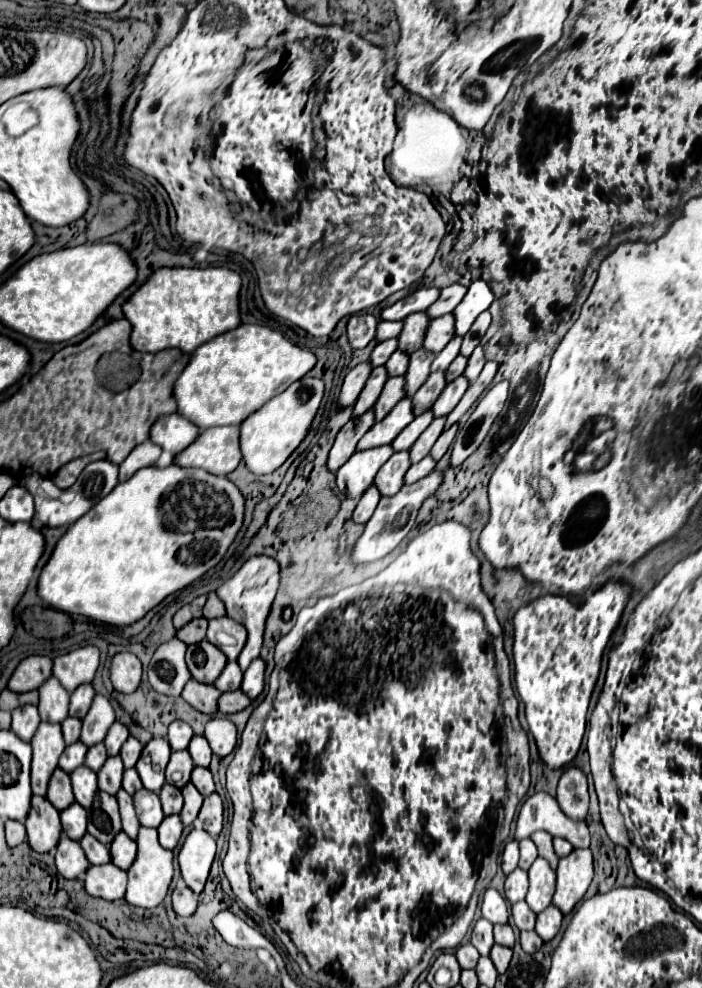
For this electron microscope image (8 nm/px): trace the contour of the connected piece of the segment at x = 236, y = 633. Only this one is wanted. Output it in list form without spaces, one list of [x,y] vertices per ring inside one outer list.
[[[222,617],[222,619],[210,619],[208,625],[208,641],[212,645],[216,645],[230,661],[236,661],[240,655],[240,649],[244,649],[246,645],[246,629],[244,625],[236,623],[230,617]]]

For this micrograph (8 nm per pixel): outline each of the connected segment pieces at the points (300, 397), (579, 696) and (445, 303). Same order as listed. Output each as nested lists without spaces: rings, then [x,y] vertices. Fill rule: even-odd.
[[[302,377],[292,383],[284,393],[268,401],[262,409],[252,413],[240,425],[240,447],[244,453],[244,463],[256,475],[266,475],[276,471],[306,439],[310,425],[320,409],[324,397],[324,381],[318,377]]]
[[[614,581],[606,583],[582,605],[574,605],[560,595],[544,595],[520,607],[514,617],[514,684],[526,705],[528,727],[536,739],[540,757],[552,769],[570,763],[580,749],[602,651],[620,621],[628,595],[630,585]]]
[[[454,283],[454,285],[448,285],[440,291],[440,297],[436,303],[432,303],[426,313],[436,319],[440,315],[446,315],[446,313],[452,313],[452,309],[456,309],[456,305],[464,299],[464,293],[466,293],[466,287],[460,285],[460,283]]]

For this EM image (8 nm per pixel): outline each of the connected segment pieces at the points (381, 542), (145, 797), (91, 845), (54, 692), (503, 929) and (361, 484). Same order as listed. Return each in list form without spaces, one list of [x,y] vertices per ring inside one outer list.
[[[432,471],[428,477],[420,479],[414,485],[404,485],[400,493],[396,493],[394,497],[382,497],[380,505],[376,509],[376,513],[372,515],[372,519],[366,523],[366,529],[362,533],[362,537],[356,541],[354,551],[352,551],[352,563],[360,565],[360,563],[370,563],[370,561],[378,561],[384,555],[388,555],[392,549],[396,549],[400,545],[400,541],[408,535],[408,531],[412,529],[416,515],[424,503],[424,499],[428,499],[430,495],[434,495],[438,491],[438,487],[442,485],[442,471]]]
[[[140,789],[134,795],[134,807],[136,807],[138,819],[140,819],[140,823],[144,827],[158,827],[160,821],[164,819],[158,795],[152,793],[152,791],[148,791],[148,789]]]
[[[86,833],[86,835],[82,837],[80,845],[82,845],[82,849],[84,849],[84,853],[86,853],[86,857],[88,857],[88,861],[90,861],[92,865],[106,865],[106,863],[112,861],[108,847],[102,845],[100,841],[96,841],[90,833]]]
[[[50,677],[38,691],[40,691],[38,711],[42,721],[48,723],[64,721],[64,717],[68,717],[70,693],[60,685],[60,681],[56,681],[56,677]]]
[[[494,925],[494,939],[498,945],[514,947],[514,931],[510,925]]]
[[[382,445],[380,449],[356,451],[352,459],[348,459],[346,465],[340,467],[336,473],[336,483],[340,491],[346,497],[358,501],[362,493],[374,483],[378,469],[384,465],[384,461],[388,461],[388,457],[392,457],[392,453],[394,453],[392,445]]]

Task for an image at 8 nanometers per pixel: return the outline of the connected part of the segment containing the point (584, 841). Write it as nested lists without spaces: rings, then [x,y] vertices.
[[[546,791],[534,793],[526,799],[516,821],[516,839],[522,841],[534,831],[548,831],[554,837],[568,839],[574,847],[590,847],[590,833],[584,821],[564,817],[556,797]]]

